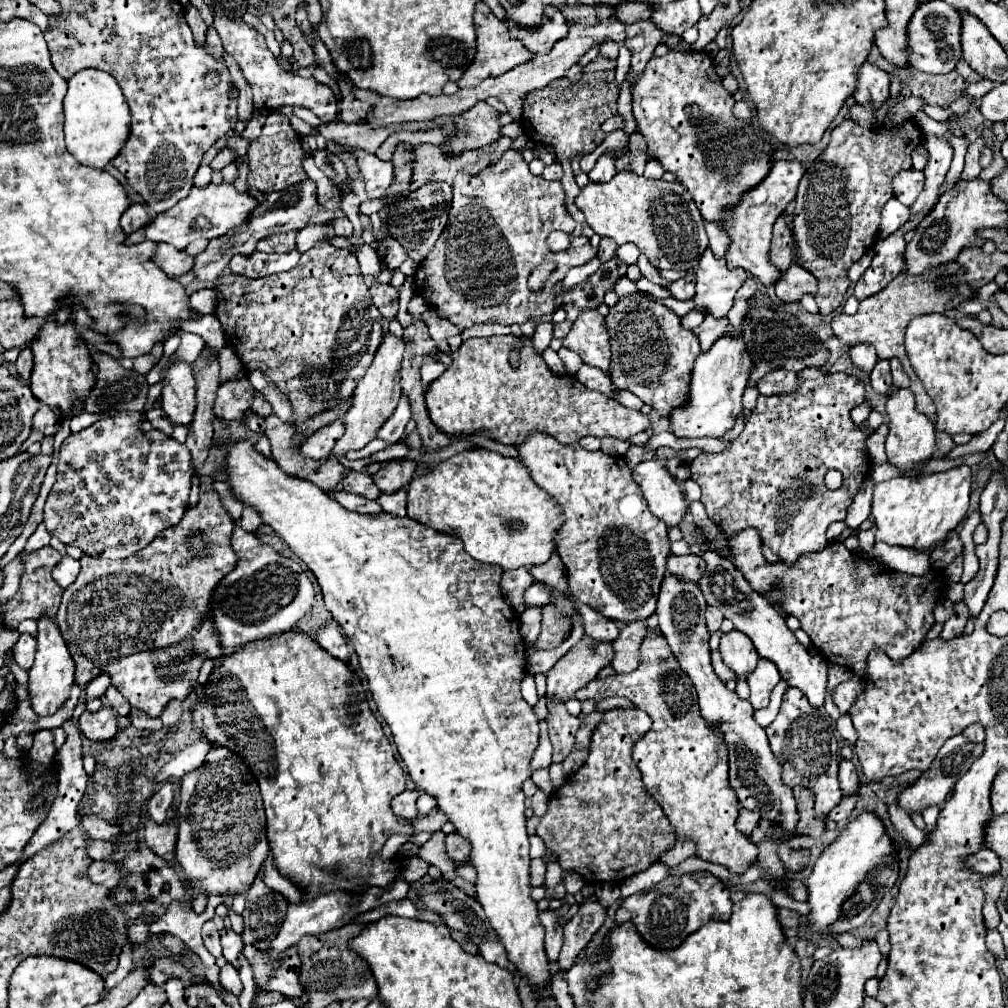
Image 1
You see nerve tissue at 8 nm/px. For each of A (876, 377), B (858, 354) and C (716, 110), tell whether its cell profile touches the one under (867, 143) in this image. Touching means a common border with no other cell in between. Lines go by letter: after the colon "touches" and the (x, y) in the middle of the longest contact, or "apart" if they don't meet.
A: apart
B: apart
C: apart

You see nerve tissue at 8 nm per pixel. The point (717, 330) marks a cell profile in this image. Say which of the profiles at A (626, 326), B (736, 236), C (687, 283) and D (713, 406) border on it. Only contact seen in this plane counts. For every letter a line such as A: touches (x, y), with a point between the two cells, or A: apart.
A: touches (697, 340)
B: apart
C: apart
D: touches (714, 342)

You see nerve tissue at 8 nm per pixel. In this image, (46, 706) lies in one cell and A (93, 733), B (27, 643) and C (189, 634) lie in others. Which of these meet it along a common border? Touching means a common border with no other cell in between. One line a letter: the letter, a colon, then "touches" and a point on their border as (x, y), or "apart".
A: apart
B: touches (34, 654)
C: touches (67, 648)

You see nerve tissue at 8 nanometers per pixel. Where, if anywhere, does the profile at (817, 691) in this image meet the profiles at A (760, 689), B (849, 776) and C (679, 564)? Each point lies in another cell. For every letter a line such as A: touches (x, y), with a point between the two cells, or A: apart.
A: touches (773, 664)
B: apart
C: touches (705, 568)

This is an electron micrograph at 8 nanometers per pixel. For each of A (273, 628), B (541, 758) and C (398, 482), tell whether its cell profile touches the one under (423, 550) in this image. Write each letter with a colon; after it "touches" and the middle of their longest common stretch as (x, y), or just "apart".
A: touches (302, 563)
B: touches (536, 747)
C: apart

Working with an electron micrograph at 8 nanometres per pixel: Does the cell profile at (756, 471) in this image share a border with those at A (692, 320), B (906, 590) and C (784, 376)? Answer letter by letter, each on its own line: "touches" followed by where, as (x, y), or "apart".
A: apart
B: touches (747, 527)
C: touches (785, 393)

